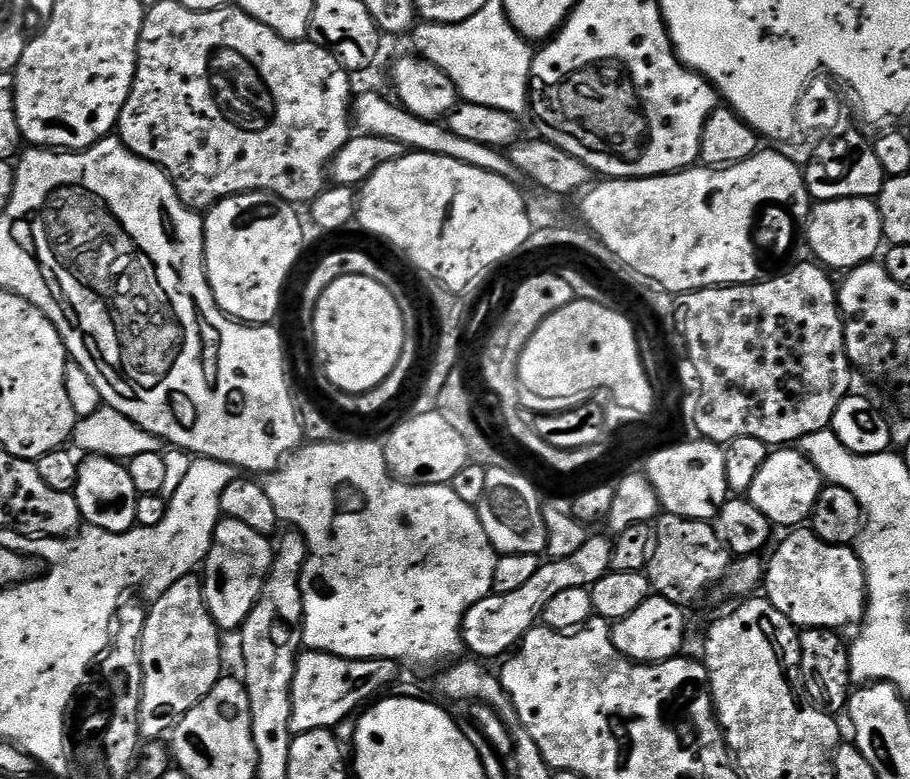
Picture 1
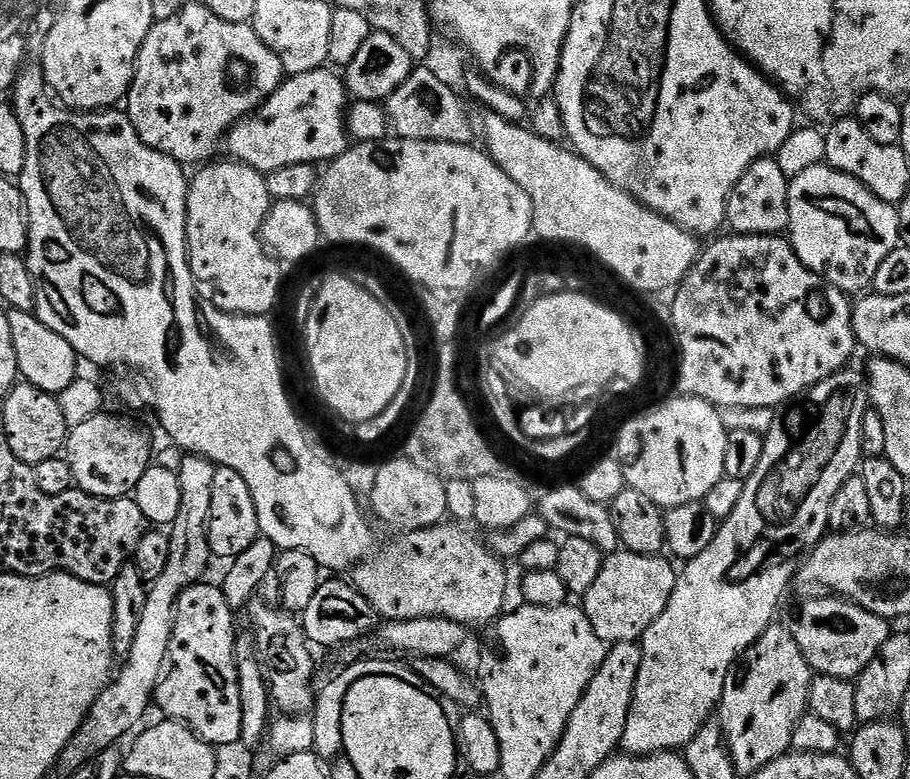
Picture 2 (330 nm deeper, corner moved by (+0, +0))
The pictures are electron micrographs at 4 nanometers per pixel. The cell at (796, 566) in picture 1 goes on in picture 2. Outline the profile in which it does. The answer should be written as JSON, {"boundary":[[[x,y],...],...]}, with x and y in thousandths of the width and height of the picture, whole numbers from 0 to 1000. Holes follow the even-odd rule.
{"boundary":[[[901,763],[898,770],[888,770],[879,780],[879,792],[869,802],[873,824],[886,845],[893,864],[940,874],[952,855],[969,834],[969,824],[978,815],[977,797],[954,786],[947,778],[918,763]]]}

